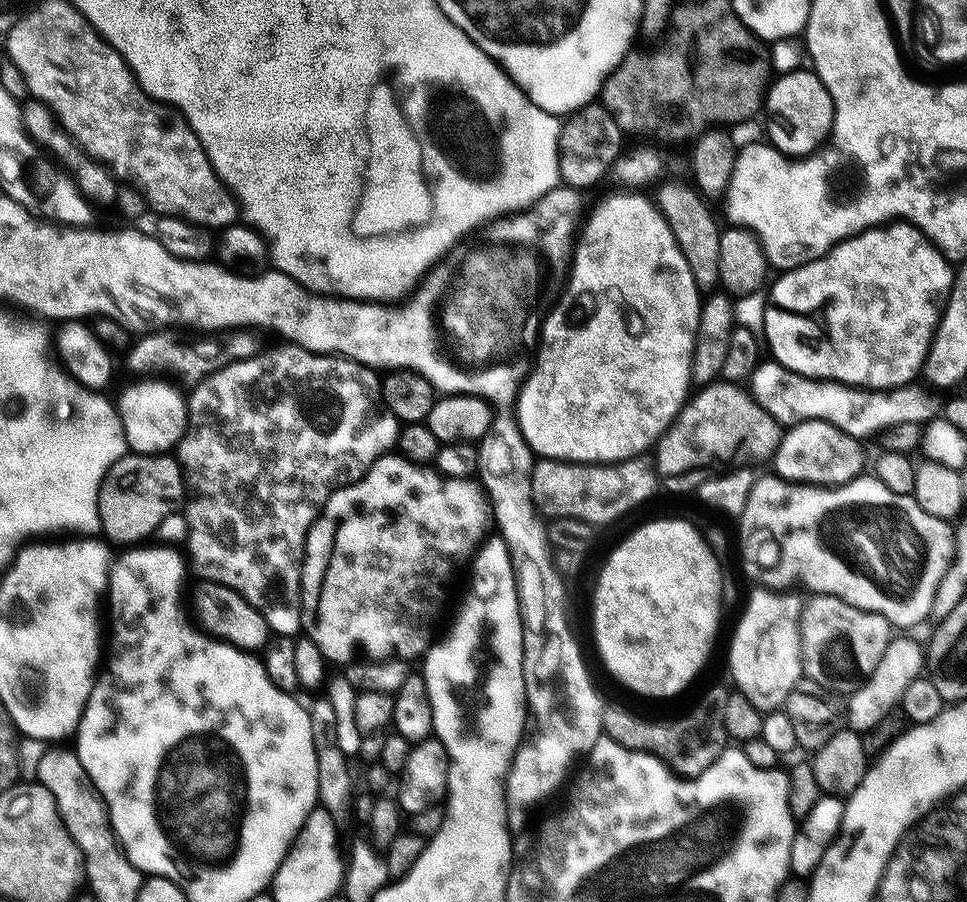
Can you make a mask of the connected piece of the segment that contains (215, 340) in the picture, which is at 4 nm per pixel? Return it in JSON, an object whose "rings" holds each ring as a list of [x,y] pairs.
{"rings":[[[175,327],[149,330],[137,339],[140,341],[136,345],[133,343],[127,349],[128,364],[136,374],[174,372],[188,386],[195,386],[210,374],[222,370],[222,366],[245,360],[261,351],[262,344],[256,336],[259,335],[252,330],[224,330],[219,334],[197,334],[192,330],[177,330]]]}

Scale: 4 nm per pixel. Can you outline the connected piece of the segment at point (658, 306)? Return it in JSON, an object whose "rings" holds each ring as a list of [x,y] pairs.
{"rings":[[[620,190],[604,196],[592,208],[588,217],[583,217],[574,240],[570,255],[570,271],[567,273],[568,285],[555,297],[554,303],[547,309],[538,333],[538,347],[534,359],[527,369],[516,393],[514,415],[522,438],[537,457],[545,460],[571,460],[578,464],[614,464],[617,460],[635,460],[651,449],[660,435],[672,425],[674,418],[684,409],[689,399],[692,384],[692,355],[696,345],[696,331],[700,321],[702,291],[695,284],[689,263],[683,257],[674,232],[667,225],[666,218],[651,199],[639,196],[636,190]]]}

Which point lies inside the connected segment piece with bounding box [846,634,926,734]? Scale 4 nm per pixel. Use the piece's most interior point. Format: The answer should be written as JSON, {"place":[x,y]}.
{"place":[880,693]}

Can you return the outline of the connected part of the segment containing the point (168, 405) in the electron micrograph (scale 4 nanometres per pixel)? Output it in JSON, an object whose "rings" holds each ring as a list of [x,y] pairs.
{"rings":[[[136,378],[120,392],[118,411],[128,448],[141,456],[168,454],[180,443],[188,428],[188,402],[185,393],[179,392],[164,378]]]}

